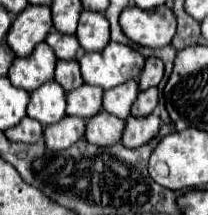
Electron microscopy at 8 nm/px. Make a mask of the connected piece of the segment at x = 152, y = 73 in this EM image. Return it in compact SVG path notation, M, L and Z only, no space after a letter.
M147 58L139 76L139 88L147 90L151 86L157 86L161 78L163 78L163 62L159 58Z

